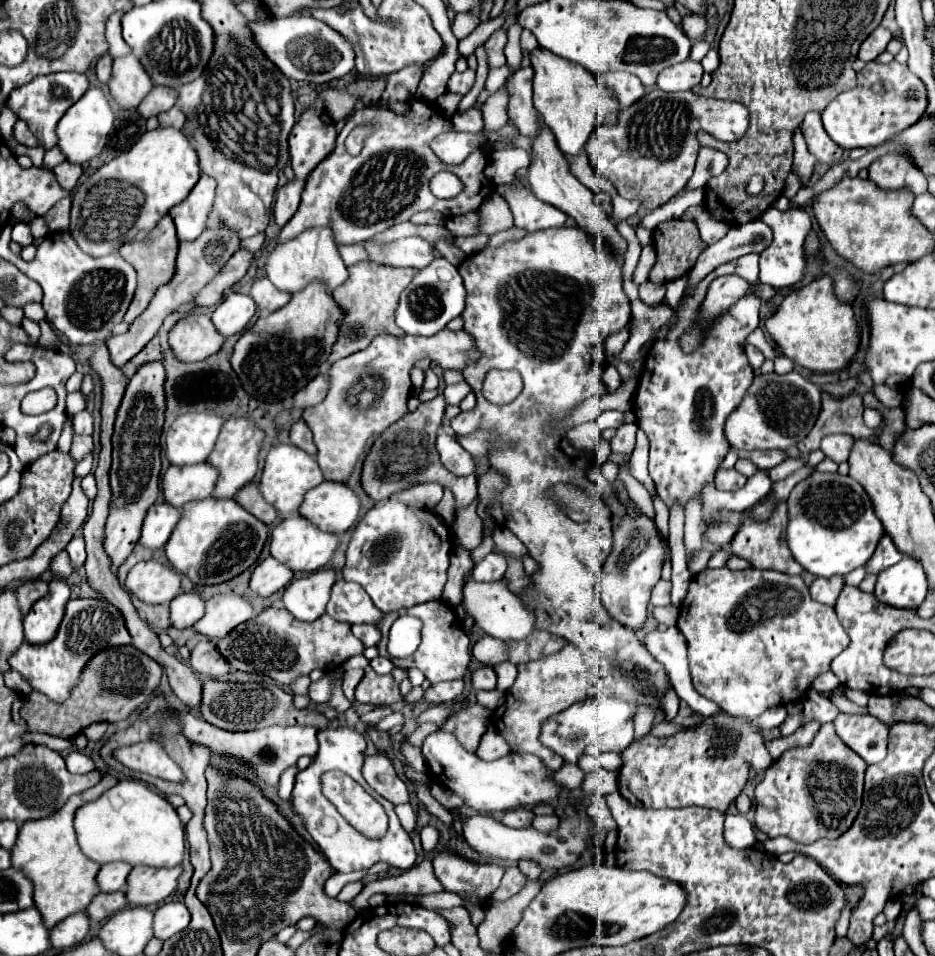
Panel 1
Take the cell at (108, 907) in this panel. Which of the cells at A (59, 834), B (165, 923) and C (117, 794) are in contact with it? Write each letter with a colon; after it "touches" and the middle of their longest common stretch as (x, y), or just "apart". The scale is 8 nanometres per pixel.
A: touches (91, 900)
B: apart
C: apart

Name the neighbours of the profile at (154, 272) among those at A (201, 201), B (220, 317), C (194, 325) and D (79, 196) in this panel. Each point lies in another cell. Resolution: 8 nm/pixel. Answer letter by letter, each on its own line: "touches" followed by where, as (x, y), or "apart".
A: touches (174, 226)
B: apart
C: apart
D: touches (145, 236)

